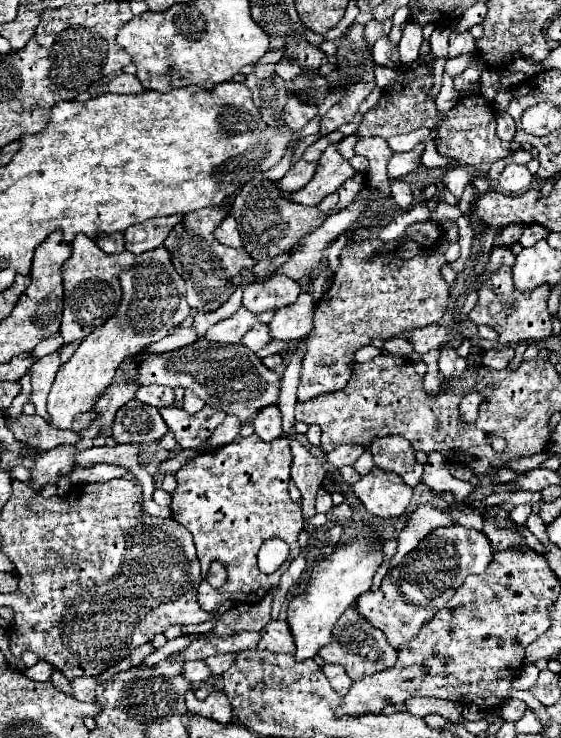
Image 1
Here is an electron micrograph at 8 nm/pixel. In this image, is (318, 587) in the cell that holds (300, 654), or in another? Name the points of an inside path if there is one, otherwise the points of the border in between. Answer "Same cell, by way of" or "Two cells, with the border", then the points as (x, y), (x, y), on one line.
Same cell, by way of (307, 651)

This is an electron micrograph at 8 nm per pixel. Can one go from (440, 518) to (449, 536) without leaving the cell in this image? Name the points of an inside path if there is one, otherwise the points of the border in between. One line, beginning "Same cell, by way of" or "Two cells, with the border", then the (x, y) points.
Two cells, with the border (389, 572), (396, 570), (407, 559), (408, 554), (413, 549), (416, 549), (418, 544), (431, 531), (439, 527), (450, 527), (454, 524)

